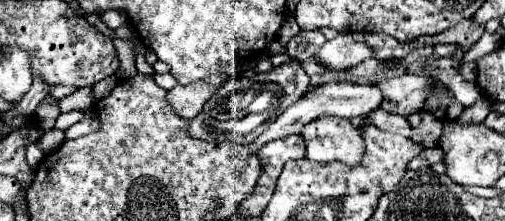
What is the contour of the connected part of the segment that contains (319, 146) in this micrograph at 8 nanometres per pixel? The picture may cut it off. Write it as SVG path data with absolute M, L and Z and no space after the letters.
M323 115L313 119L303 125L301 137L307 145L307 157L319 163L343 161L355 165L363 157L363 137L345 117Z

